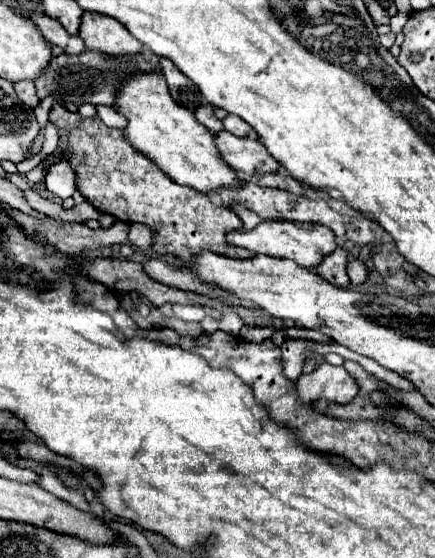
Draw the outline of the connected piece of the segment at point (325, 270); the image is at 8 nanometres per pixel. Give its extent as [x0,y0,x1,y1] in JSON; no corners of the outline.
[316,248,350,286]

